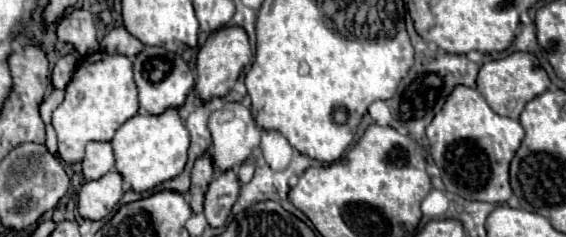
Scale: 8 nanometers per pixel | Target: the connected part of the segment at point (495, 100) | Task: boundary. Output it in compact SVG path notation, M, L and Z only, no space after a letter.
M512 53L504 59L484 63L480 67L476 83L478 83L478 91L482 93L482 97L490 105L490 109L494 113L510 117L510 119L518 119L524 105L530 99L542 95L550 87L550 79L548 79L546 71L538 65L538 59L532 53Z

